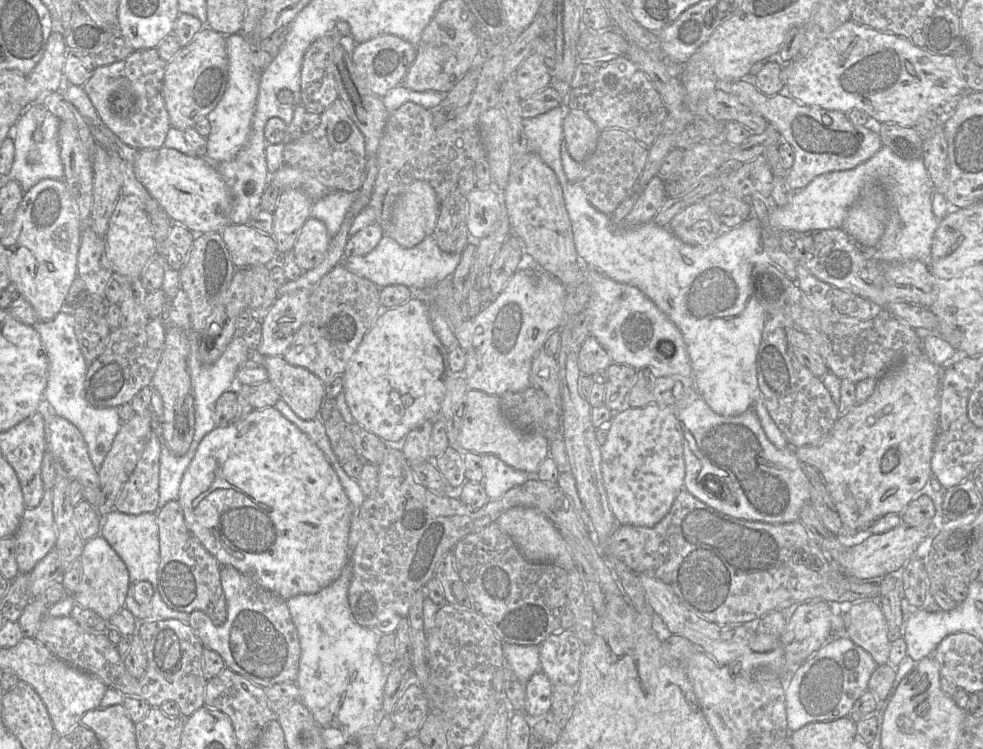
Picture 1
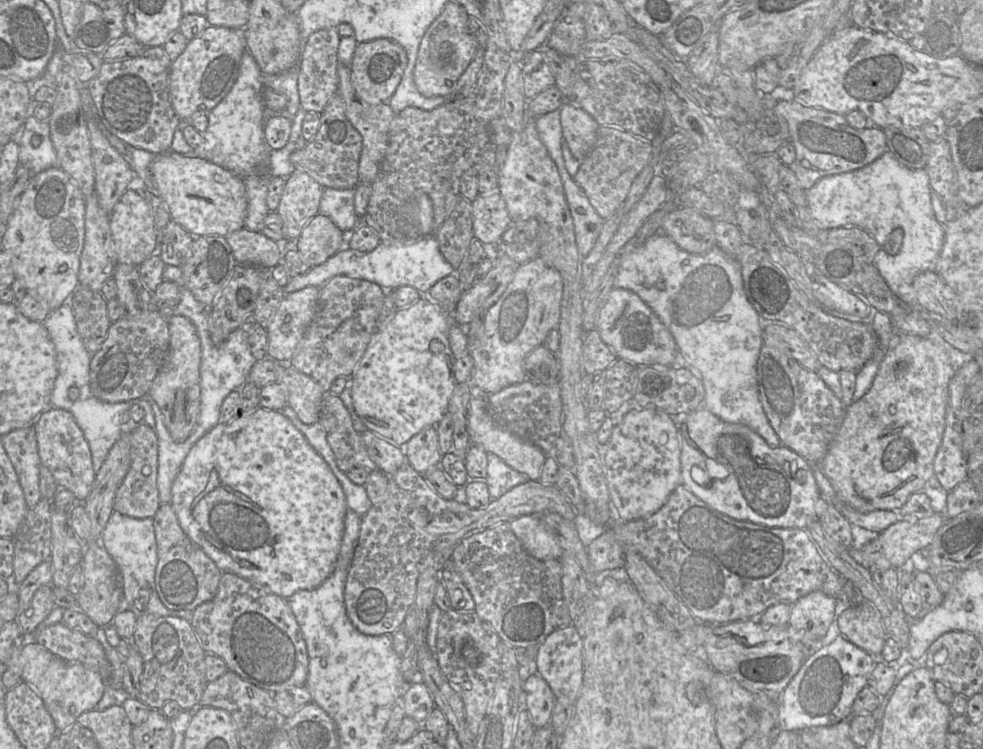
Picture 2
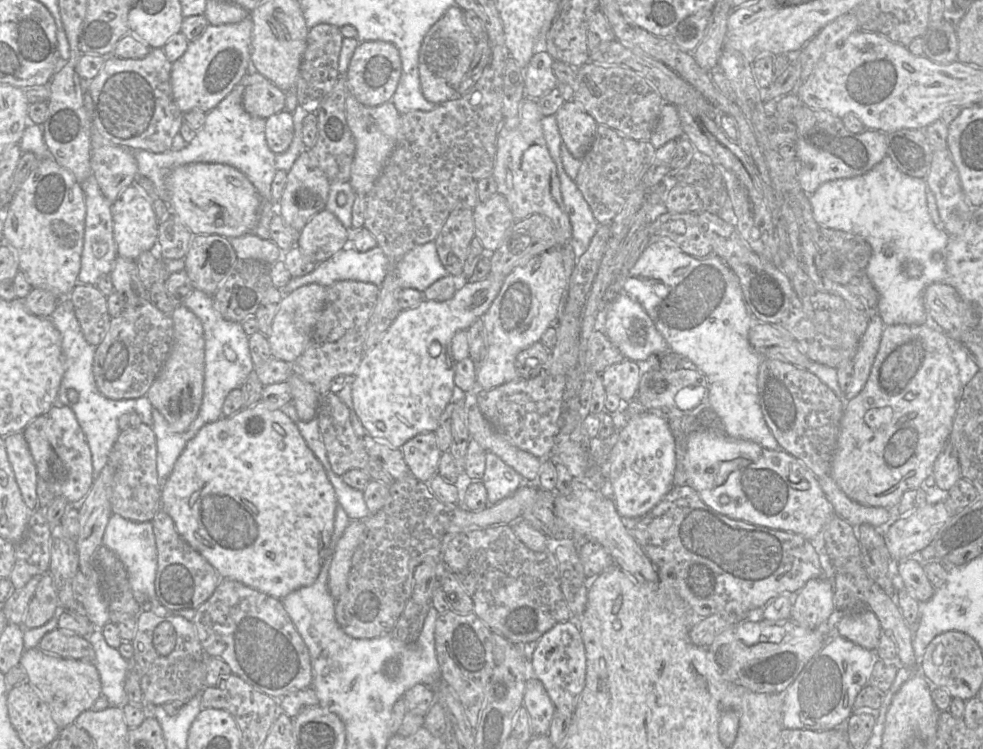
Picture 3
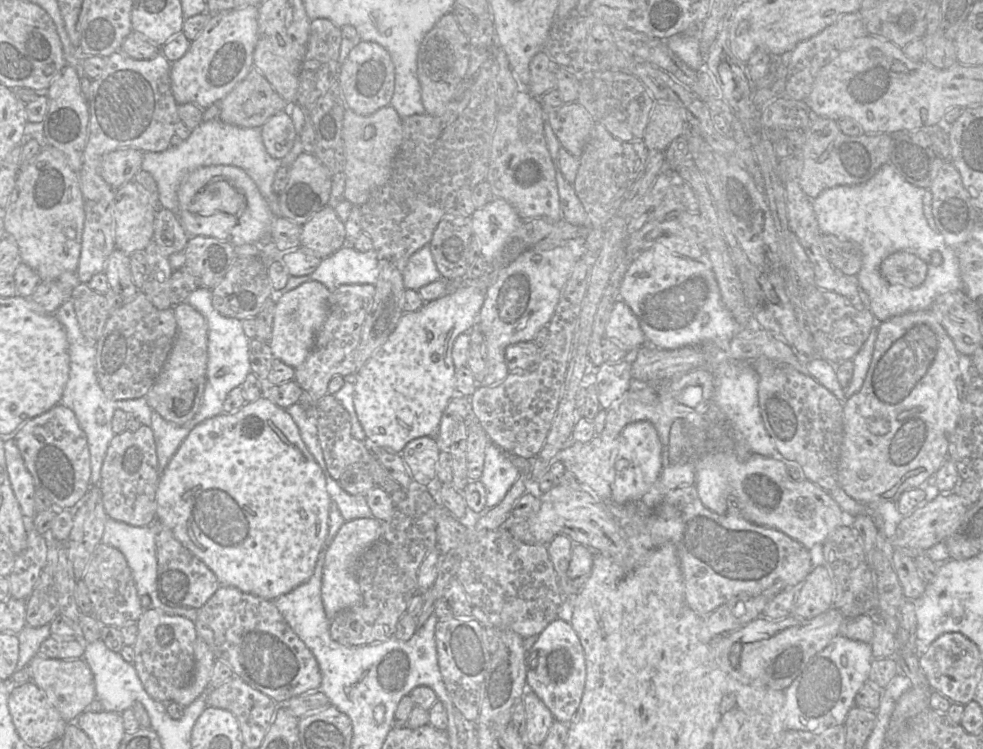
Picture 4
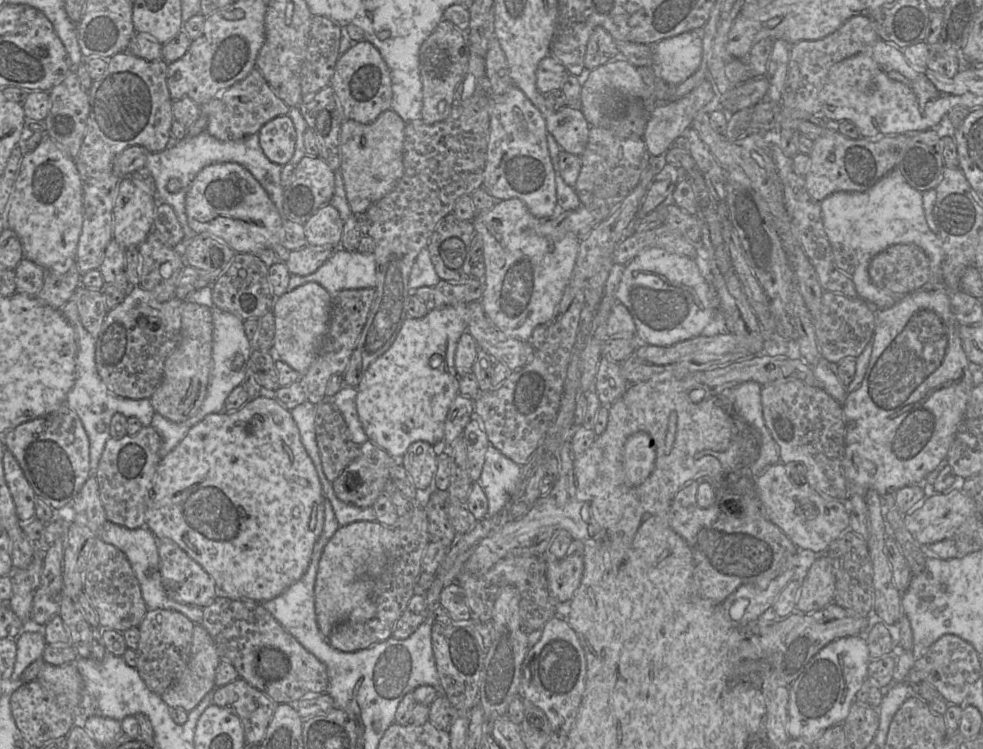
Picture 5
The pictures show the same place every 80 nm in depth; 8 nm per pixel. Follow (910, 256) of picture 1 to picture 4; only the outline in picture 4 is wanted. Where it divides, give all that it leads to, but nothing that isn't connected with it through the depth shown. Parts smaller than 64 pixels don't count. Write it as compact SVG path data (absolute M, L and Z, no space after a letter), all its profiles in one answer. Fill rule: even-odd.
M888 162L867 182L828 188L812 200L818 226L823 234L854 241L860 246L862 264L856 280L868 298L868 308L876 323L909 312L930 310L937 296L963 289L956 251L945 243L939 232L930 228L924 216L924 193L925 189L907 182L893 164ZM897 251L913 253L927 264L926 279L920 286L908 288L891 285L881 276L881 262ZM934 251L939 251L943 256L939 265L931 262Z

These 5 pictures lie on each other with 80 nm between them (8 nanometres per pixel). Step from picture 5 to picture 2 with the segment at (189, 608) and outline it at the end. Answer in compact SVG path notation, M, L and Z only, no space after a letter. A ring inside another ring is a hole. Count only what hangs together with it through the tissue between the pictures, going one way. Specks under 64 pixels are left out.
M113 511L100 535L100 543L110 554L123 578L123 608L132 611L137 617L144 614L170 616L184 619L191 623L193 611L169 610L161 602L155 585L155 572L158 561L157 543L153 518L137 519ZM141 589L149 589L148 604L142 608L143 602L138 599Z

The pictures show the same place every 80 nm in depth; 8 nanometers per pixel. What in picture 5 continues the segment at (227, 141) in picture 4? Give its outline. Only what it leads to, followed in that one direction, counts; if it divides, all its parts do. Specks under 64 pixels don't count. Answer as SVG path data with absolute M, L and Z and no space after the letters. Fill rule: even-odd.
M203 131L195 137L180 140L177 145L166 148L162 152L150 153L145 163L145 167L151 172L155 180L158 201L164 202L173 208L183 228L184 236L189 240L189 244L196 233L188 225L186 215L187 191L195 176L204 167L226 162L238 163L245 167L267 192L283 219L288 219L285 217L283 206L285 189L281 184L283 166L273 163L267 158L260 146L259 134L253 134L237 141L225 142L211 136L207 131ZM171 178L176 178L181 182L181 189L178 192L172 193L167 189L168 181Z

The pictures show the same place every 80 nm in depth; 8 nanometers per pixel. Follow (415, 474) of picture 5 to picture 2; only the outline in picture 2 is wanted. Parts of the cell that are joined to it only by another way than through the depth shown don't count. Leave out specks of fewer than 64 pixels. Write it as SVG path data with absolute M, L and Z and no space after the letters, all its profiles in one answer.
M428 426L414 435L404 445L403 451L406 462L420 474L439 466L442 455L436 426Z

